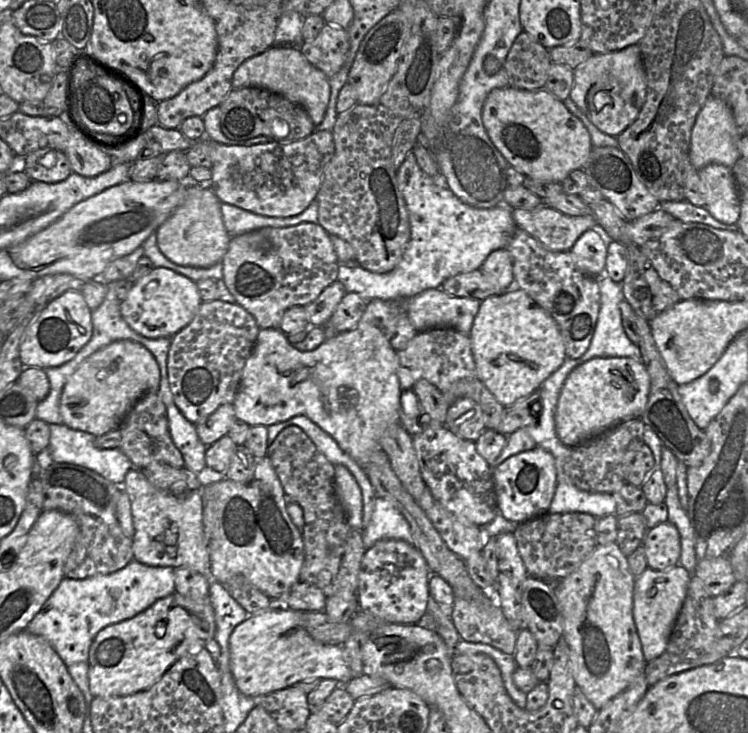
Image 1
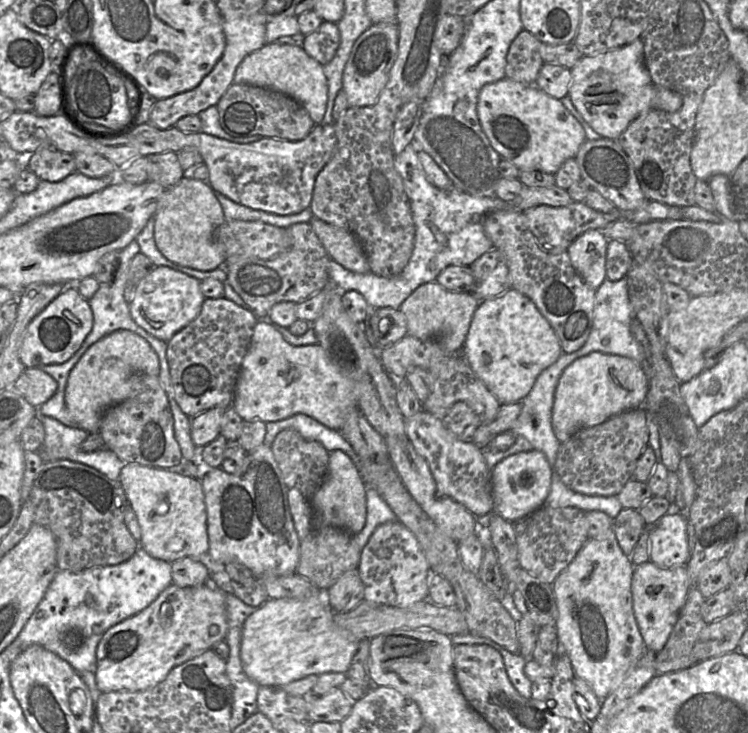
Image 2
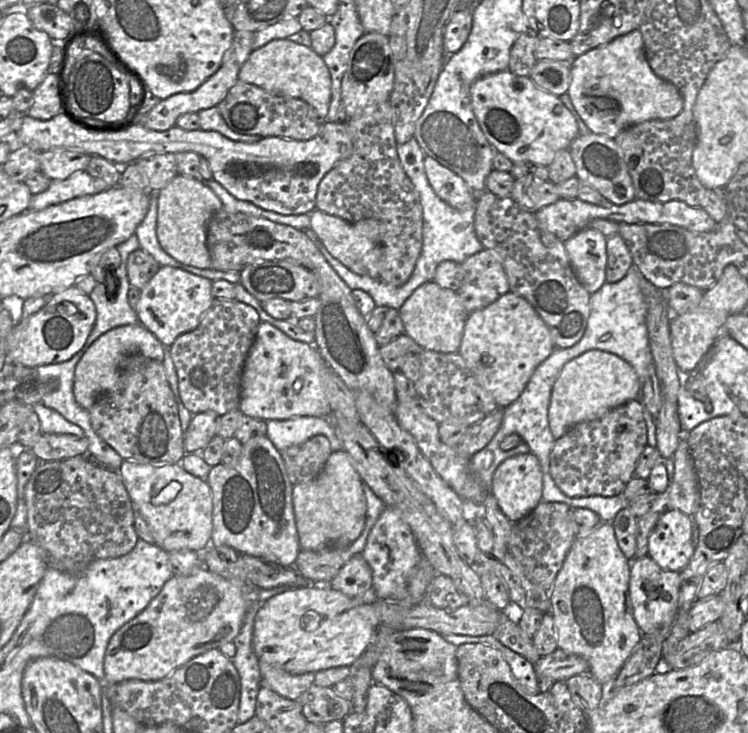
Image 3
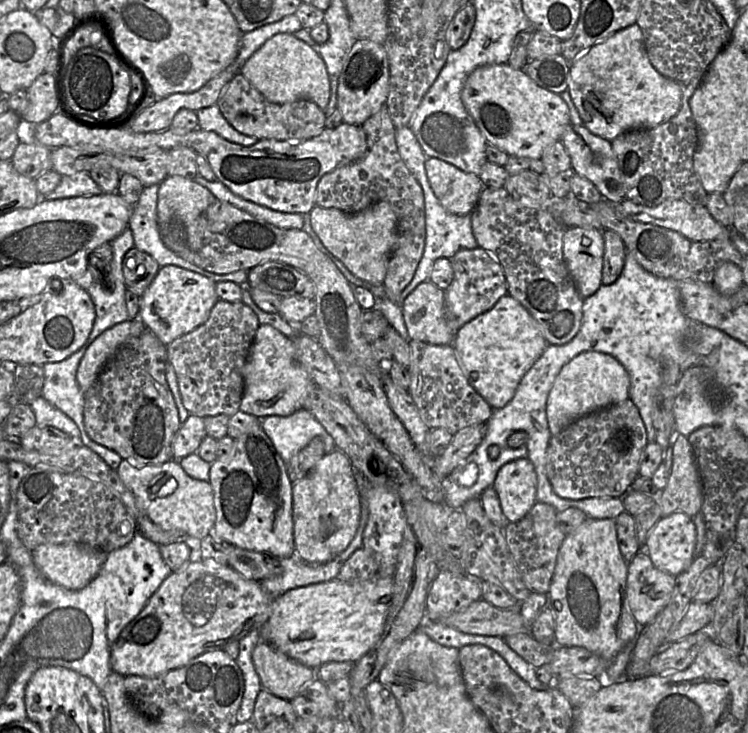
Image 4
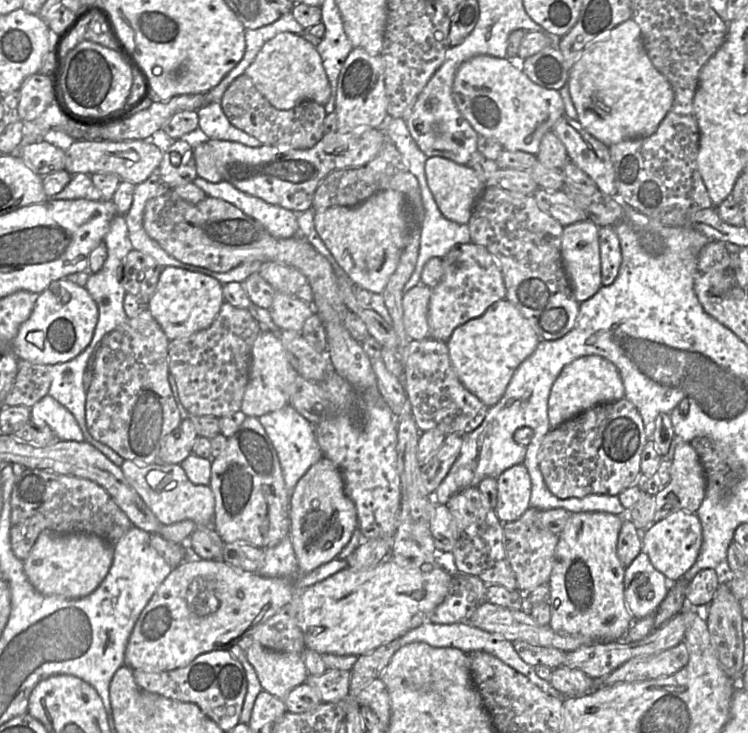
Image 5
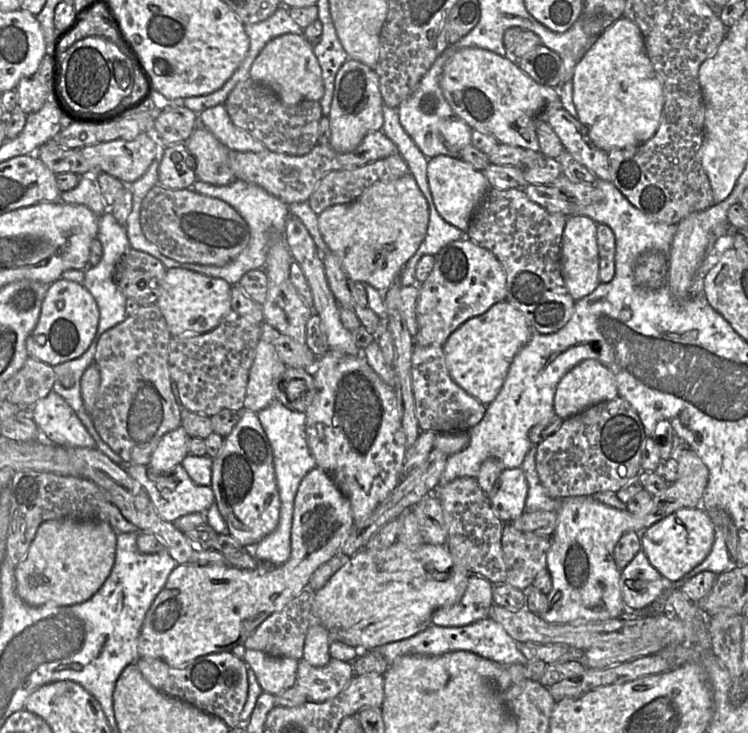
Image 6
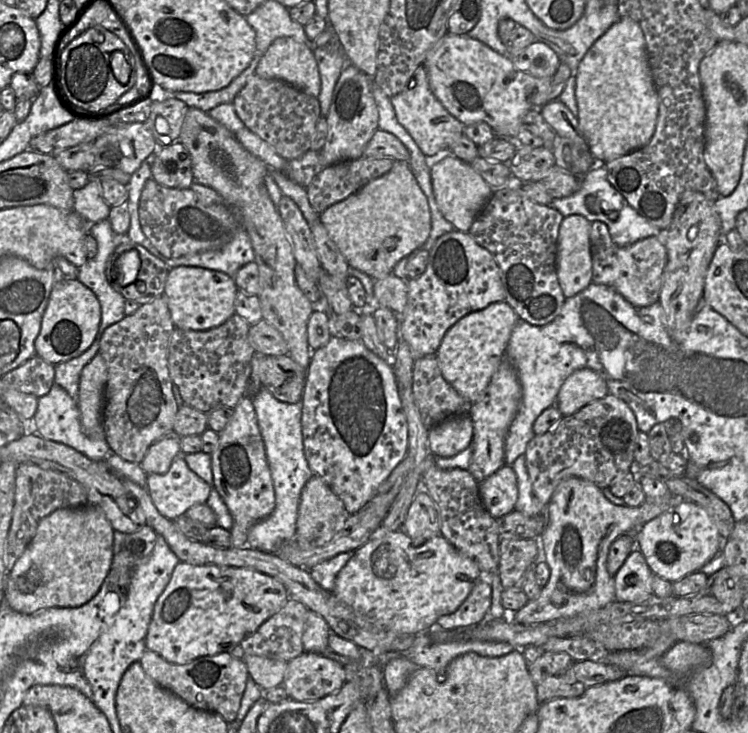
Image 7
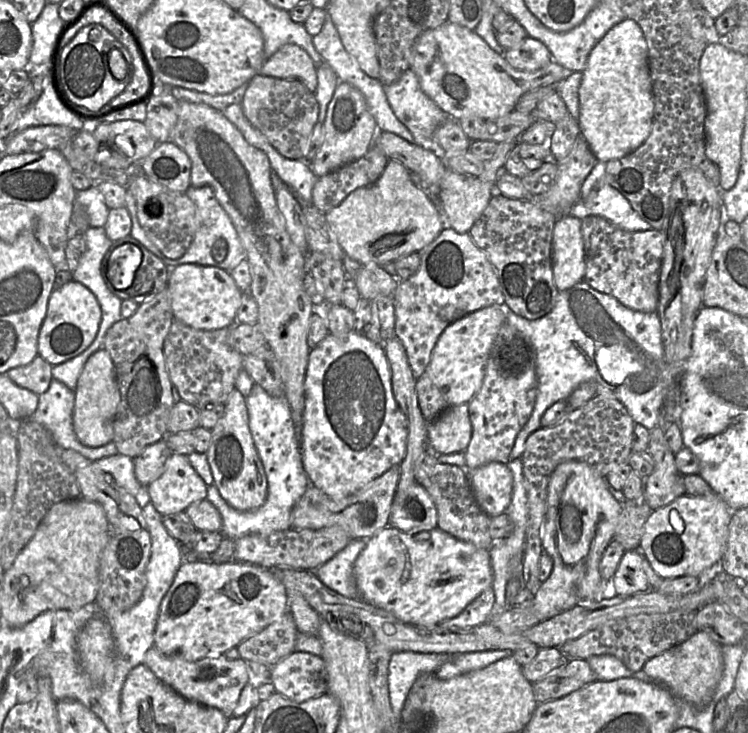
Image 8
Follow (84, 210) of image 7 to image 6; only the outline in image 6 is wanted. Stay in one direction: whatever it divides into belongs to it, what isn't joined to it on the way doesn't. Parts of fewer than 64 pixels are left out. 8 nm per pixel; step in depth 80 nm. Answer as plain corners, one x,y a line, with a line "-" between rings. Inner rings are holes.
88,171
80,176
78,185
72,190
62,192
60,201
68,204
81,204
95,215
101,216
109,208
106,206
98,187
97,176
100,171

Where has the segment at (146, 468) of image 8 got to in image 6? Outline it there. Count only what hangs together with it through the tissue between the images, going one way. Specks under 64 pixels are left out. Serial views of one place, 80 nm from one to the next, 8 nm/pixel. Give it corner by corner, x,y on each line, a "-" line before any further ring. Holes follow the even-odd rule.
182,426
164,434
152,452
148,464
153,472
167,472
181,464
185,456
189,454
190,438

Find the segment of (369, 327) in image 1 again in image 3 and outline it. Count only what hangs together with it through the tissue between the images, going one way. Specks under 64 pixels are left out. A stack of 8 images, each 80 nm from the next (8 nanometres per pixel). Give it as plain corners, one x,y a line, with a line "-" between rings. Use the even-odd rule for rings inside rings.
260,322
242,370
238,409
243,415
265,421
296,416
331,417
322,384
324,365
314,345
293,340
268,322

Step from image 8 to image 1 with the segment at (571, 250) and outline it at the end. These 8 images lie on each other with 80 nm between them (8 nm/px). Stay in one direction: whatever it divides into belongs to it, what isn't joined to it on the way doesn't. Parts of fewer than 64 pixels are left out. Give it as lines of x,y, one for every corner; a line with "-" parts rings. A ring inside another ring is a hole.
592,229
585,231
575,242
571,248
572,256
579,269
590,276
599,277
605,274
606,257
608,247
606,238
602,238
600,234

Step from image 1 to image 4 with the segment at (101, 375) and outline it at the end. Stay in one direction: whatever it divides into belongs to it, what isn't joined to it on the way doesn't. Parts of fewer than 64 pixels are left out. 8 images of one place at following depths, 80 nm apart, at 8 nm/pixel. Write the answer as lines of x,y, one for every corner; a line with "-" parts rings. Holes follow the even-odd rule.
129,319
105,330
89,345
83,355
76,374
76,380
82,393
97,379
106,362
117,348
127,339
137,337
146,329
140,319

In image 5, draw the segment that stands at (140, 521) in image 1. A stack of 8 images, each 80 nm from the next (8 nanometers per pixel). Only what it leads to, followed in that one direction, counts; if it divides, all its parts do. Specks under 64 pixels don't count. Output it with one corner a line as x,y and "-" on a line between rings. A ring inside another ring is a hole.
124,460
120,468
126,480
162,525
191,520
196,524
196,528
213,527
215,499
210,486
193,484
179,464
136,464
131,460

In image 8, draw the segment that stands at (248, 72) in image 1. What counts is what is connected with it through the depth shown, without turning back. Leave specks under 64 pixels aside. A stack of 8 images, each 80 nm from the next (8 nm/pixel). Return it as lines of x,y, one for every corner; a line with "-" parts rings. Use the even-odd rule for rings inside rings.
287,43
265,60
260,74
282,79
297,79
310,91
317,88
317,66
299,45

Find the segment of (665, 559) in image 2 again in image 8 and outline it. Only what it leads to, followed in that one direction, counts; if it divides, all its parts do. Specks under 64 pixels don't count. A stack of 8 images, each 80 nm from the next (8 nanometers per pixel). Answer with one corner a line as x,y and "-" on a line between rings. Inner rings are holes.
716,493
706,496
681,496
669,505
651,512
644,525
639,545
641,554
662,579
680,576
699,577
703,571
721,561
727,546
732,514
728,504

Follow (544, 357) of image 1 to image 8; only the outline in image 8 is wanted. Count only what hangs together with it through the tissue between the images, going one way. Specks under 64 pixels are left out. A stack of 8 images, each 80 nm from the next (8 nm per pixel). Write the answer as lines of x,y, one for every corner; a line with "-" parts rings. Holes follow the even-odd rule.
494,305
451,323
439,336
425,372
451,406
468,405
480,390
489,355
505,323
504,305

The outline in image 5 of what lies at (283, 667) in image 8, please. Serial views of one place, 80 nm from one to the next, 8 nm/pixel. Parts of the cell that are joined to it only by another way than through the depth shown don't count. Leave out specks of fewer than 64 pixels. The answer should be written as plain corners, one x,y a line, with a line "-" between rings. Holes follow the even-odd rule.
327,670
319,676
309,675
305,683
317,689
323,702
346,699
349,694
351,671

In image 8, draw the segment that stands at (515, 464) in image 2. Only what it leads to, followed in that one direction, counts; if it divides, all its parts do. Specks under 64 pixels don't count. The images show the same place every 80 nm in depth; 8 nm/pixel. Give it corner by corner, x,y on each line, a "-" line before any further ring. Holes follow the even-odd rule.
489,462
468,472
480,508
489,517
503,514
511,503
513,493
513,475
508,466

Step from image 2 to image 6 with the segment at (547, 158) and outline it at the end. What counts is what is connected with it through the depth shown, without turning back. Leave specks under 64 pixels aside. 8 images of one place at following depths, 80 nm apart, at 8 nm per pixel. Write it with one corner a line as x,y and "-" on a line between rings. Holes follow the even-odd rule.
477,47
461,48
446,61
440,87
453,111
472,130
490,134
500,143
535,152
540,150
537,137
538,124
548,122
549,116
563,107
558,88
537,83
507,57

